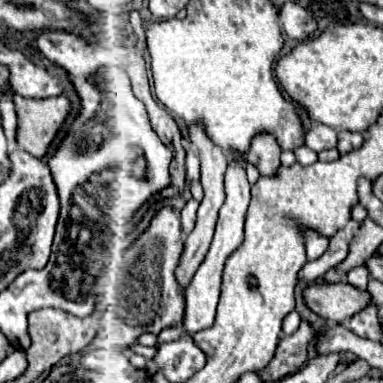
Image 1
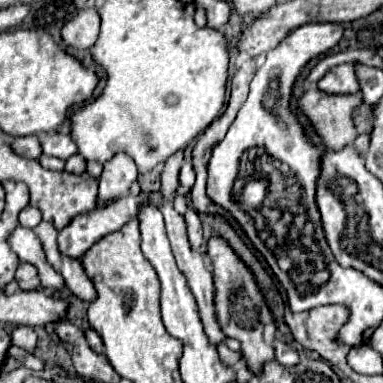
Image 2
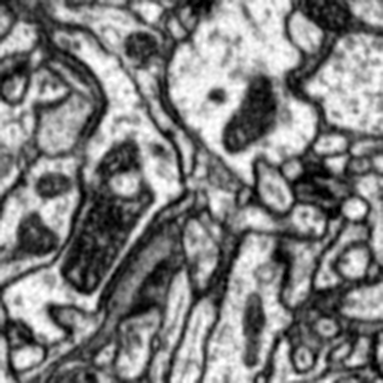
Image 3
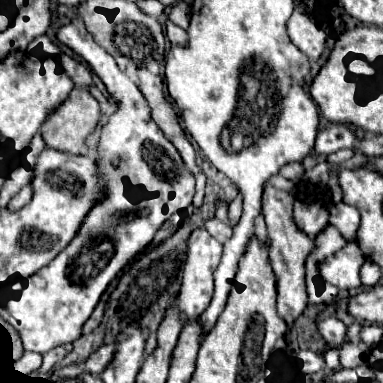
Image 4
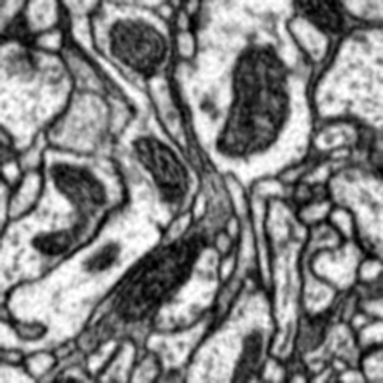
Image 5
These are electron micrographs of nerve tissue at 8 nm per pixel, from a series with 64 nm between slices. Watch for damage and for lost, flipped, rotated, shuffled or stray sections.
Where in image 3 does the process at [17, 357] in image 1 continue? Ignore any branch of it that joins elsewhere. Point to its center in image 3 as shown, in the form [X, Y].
[30, 356]

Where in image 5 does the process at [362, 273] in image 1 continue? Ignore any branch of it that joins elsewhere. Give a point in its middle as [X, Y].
[340, 267]

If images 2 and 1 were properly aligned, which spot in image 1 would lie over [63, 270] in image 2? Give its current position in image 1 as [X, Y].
[319, 263]

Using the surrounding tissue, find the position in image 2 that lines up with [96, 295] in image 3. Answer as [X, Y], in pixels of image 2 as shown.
[292, 298]

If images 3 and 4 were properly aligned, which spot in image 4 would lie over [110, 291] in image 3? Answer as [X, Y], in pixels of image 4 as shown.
[104, 294]

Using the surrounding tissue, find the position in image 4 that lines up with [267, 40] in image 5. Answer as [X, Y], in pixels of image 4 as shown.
[265, 40]

